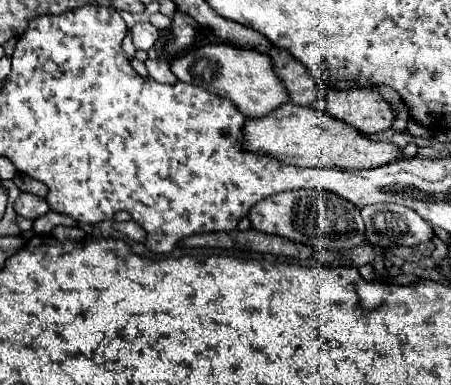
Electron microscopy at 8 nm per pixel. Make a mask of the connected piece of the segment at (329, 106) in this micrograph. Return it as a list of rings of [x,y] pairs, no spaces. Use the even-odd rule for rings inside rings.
[[[360,87],[344,90],[335,90],[327,88],[326,97],[326,113],[330,113],[332,117],[350,123],[352,127],[356,127],[360,133],[364,135],[372,135],[372,133],[380,133],[390,129],[390,121],[394,121],[394,107],[384,101],[378,93],[378,89],[374,87]]]

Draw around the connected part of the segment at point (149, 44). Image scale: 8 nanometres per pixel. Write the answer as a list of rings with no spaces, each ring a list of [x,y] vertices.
[[[138,23],[132,27],[132,37],[134,37],[134,47],[148,51],[154,47],[158,39],[158,29],[152,23]]]

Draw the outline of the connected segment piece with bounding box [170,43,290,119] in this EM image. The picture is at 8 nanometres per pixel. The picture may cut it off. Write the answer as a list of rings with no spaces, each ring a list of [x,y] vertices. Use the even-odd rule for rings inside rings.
[[[226,43],[204,45],[198,49],[190,49],[188,53],[170,61],[170,69],[174,75],[190,85],[198,85],[214,95],[230,99],[246,117],[256,119],[272,113],[280,105],[290,103],[286,97],[286,85],[278,81],[274,73],[274,63],[266,53],[258,53],[254,49],[242,49]]]

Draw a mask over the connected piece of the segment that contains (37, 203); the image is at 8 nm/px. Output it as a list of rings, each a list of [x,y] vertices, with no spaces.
[[[20,193],[20,197],[14,203],[14,211],[26,219],[38,219],[48,213],[48,203],[32,193]]]

